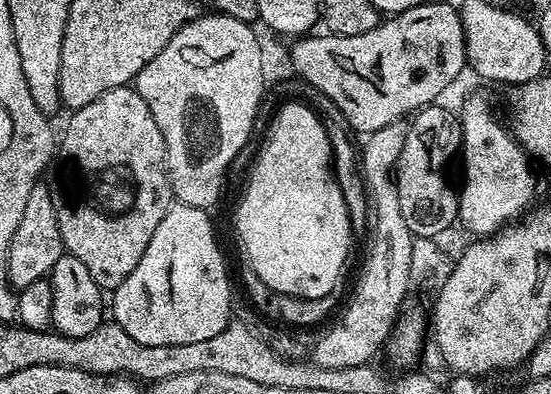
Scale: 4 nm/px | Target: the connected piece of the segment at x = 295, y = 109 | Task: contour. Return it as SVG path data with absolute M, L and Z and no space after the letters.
M283 102L276 107L274 115L271 116L266 125L267 137L261 140L258 145L258 152L254 158L254 163L250 166L249 175L245 180L247 189L243 192L243 197L239 200L239 205L235 208L235 232L239 235L239 244L243 247L245 260L250 263L261 282L272 288L273 291L281 295L300 296L301 298L321 298L325 294L338 289L339 275L343 272L343 267L347 264L347 255L351 252L351 229L350 216L346 210L345 198L335 180L335 173L332 169L332 153L330 139L327 136L326 126L320 115L311 106L303 102Z

